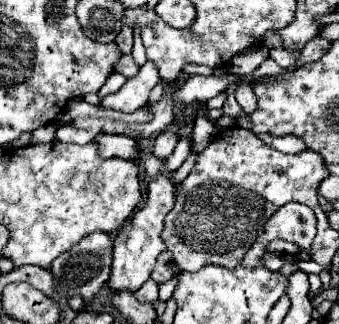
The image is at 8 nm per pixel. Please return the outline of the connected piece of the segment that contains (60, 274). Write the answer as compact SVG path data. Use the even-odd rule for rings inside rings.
M93 232L91 236L85 236L75 248L63 252L49 268L49 272L55 278L55 292L61 298L73 298L81 296L85 304L89 304L95 294L101 290L101 286L109 280L111 274L111 252L113 252L113 242L111 236L105 232Z

